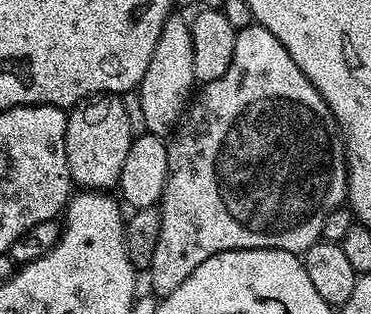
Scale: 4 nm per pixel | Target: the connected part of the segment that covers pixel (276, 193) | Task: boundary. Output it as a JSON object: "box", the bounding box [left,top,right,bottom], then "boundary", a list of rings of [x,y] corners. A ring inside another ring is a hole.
{"box":[147,24,349,296],"boundary":[[[256,24],[243,28],[235,36],[235,52],[231,55],[231,68],[219,76],[219,80],[211,80],[204,83],[196,91],[191,105],[186,109],[178,127],[173,131],[168,139],[167,145],[167,184],[163,188],[163,196],[159,203],[161,211],[161,228],[159,230],[159,244],[155,247],[155,256],[151,256],[151,264],[147,271],[149,282],[153,285],[153,290],[157,296],[164,296],[175,292],[203,260],[211,260],[219,252],[228,250],[250,250],[251,248],[271,248],[272,250],[282,250],[301,256],[311,244],[315,244],[321,238],[323,224],[327,221],[327,216],[335,212],[337,206],[346,201],[349,189],[349,168],[345,165],[345,141],[341,138],[341,129],[337,126],[335,116],[331,108],[323,100],[323,96],[307,80],[307,76],[291,60],[291,52],[267,32],[267,28]]]}

